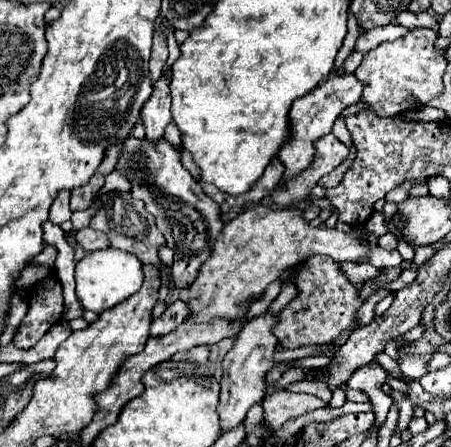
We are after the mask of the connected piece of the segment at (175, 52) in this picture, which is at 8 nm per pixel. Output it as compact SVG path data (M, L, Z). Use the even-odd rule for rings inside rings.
M174 32L167 33L167 45L169 51L169 59L165 63L165 69L171 69L171 65L179 59L179 45L175 41Z

